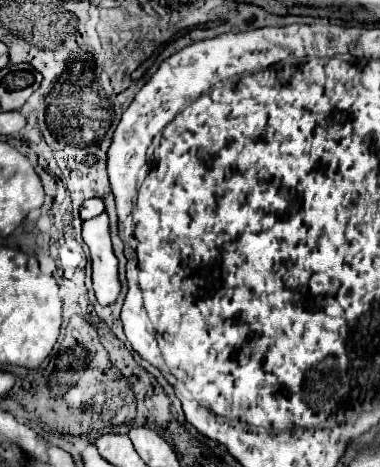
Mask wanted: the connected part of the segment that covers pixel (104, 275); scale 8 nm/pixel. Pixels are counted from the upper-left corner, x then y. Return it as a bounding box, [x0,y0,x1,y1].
[82,212,120,306]

